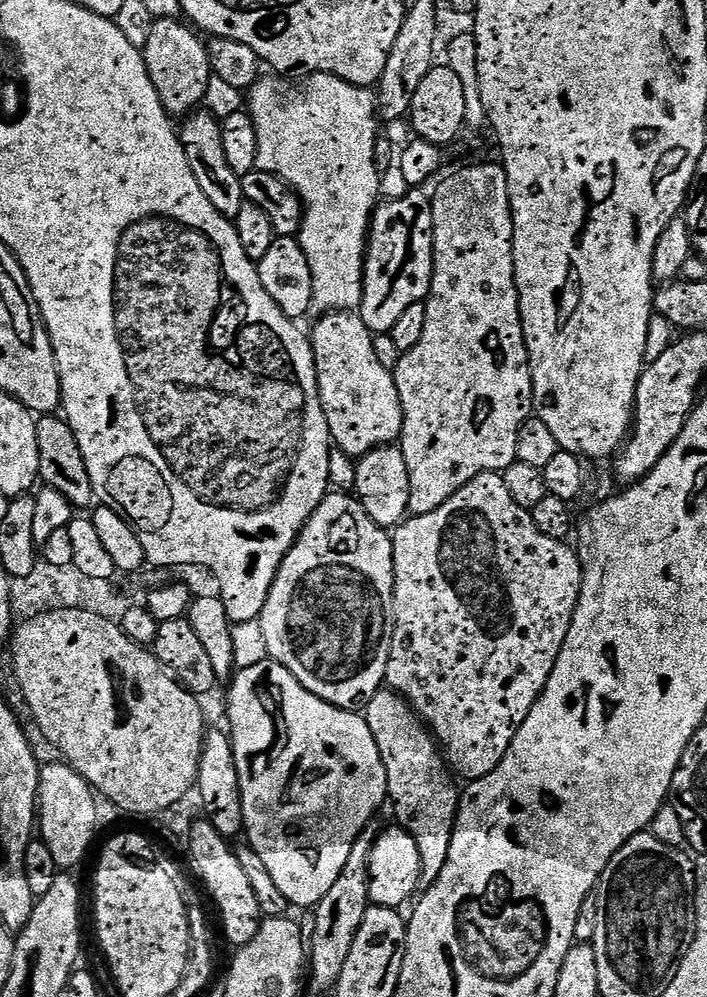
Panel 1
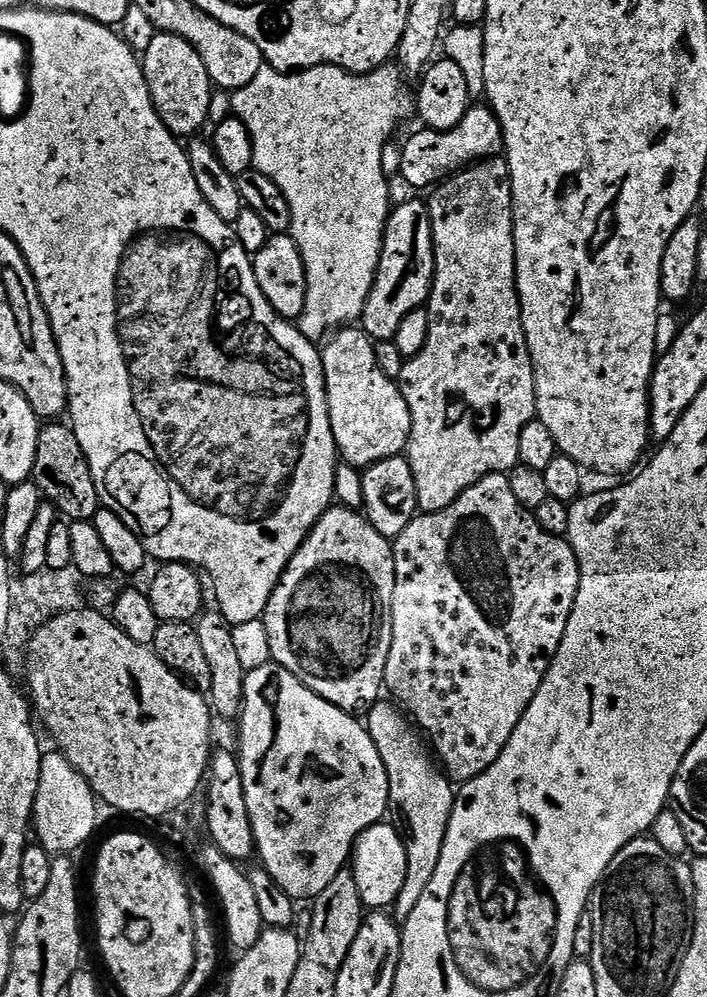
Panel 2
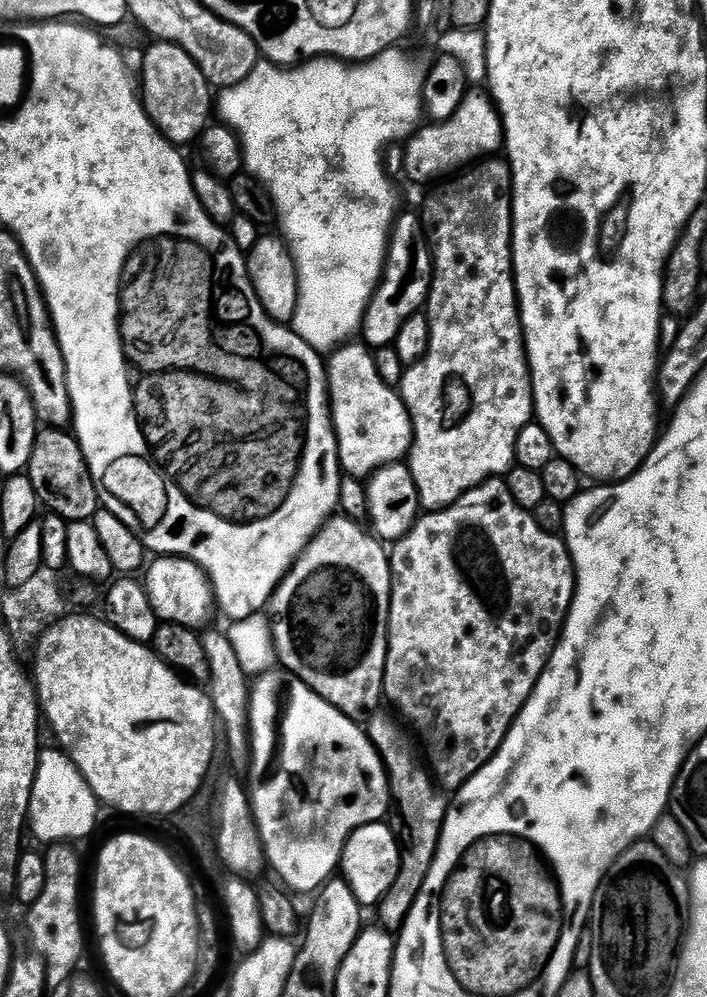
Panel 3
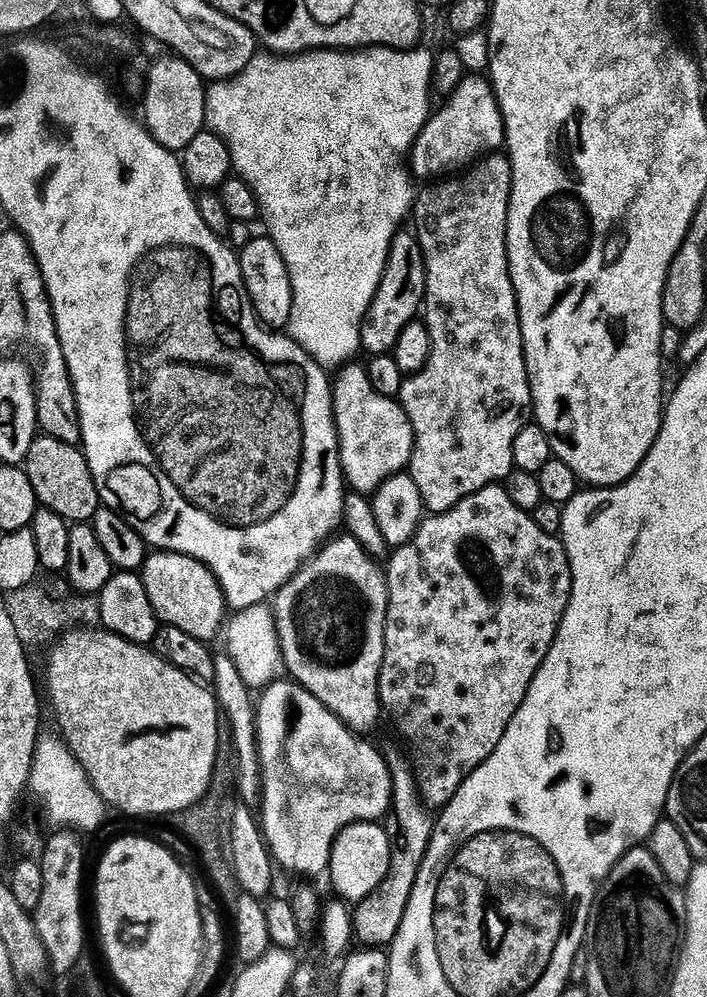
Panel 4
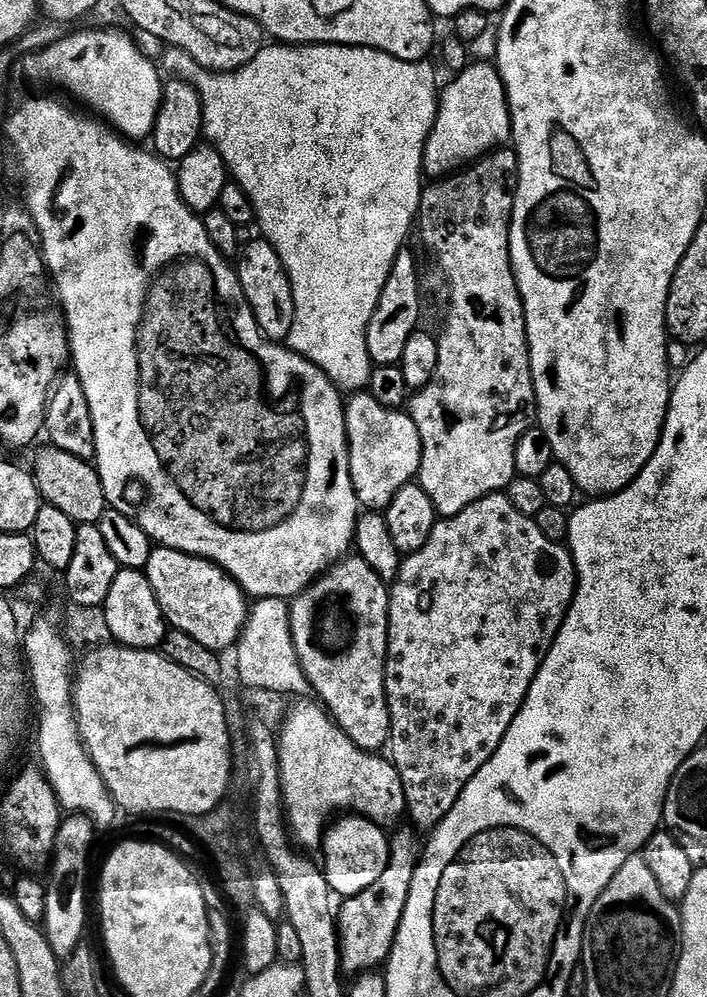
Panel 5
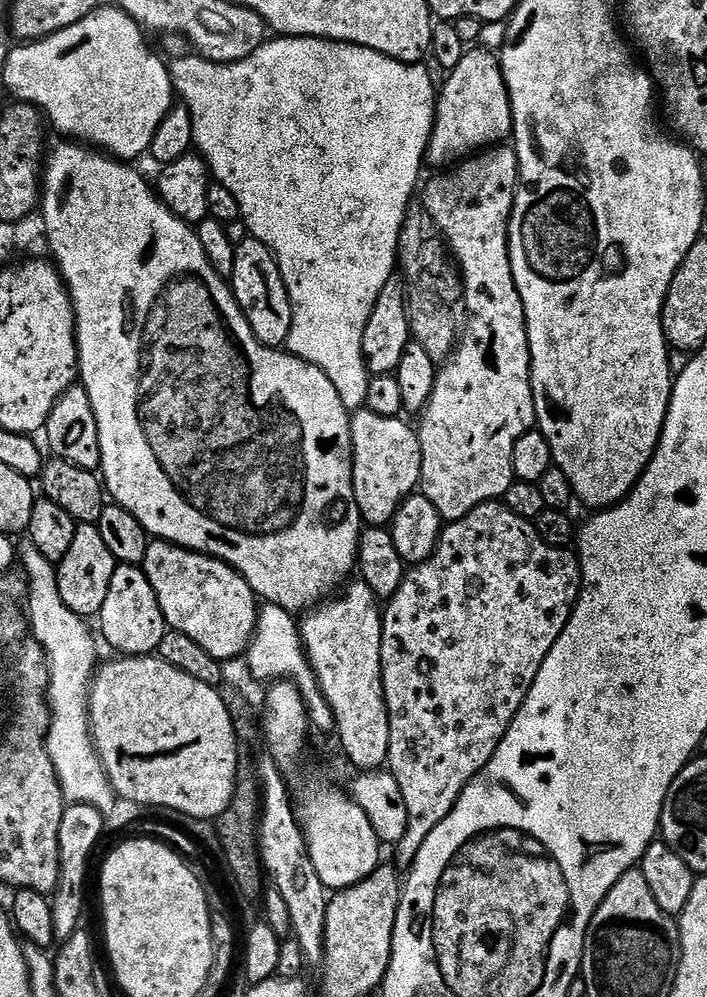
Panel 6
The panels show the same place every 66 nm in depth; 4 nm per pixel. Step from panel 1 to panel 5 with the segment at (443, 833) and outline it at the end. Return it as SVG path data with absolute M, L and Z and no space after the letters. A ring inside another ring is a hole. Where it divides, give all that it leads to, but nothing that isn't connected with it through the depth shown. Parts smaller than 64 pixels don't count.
M415 831L392 832L388 845L388 865L382 870L382 878L374 882L374 886L366 886L362 894L354 894L343 901L338 908L338 931L340 933L340 967L345 973L363 974L369 970L376 970L387 961L396 941L396 935L402 922L402 914L406 910L406 902L410 894L410 886L414 882L416 865L418 863L418 848L416 852Z

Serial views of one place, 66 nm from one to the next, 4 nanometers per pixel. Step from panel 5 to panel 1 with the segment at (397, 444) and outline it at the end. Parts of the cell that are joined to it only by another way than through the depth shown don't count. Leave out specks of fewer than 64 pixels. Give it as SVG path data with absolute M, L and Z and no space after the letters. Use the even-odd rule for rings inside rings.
M355 311L328 312L310 332L312 353L316 359L316 377L320 387L320 401L326 414L332 443L348 456L361 458L376 448L395 445L404 435L404 410L396 377L374 354L374 334L365 326L364 320Z

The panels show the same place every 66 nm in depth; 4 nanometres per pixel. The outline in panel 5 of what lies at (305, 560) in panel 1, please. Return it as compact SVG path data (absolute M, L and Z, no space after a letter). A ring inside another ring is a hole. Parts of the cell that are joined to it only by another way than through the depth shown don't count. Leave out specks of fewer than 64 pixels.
M357 554L332 565L309 588L291 601L290 634L298 662L309 680L311 691L329 716L363 752L373 754L389 743L392 734L390 710L384 689L384 663L388 657L388 597L390 588Z

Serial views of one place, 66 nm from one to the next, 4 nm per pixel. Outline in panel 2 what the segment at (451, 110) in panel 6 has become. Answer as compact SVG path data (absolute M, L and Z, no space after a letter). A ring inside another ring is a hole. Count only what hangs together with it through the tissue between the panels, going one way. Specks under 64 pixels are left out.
M483 106L469 108L465 117L449 132L435 132L431 130L421 130L416 132L404 144L404 153L400 156L400 172L404 175L404 180L412 188L428 188L439 185L445 178L477 163L491 160L501 155L504 148L504 132L500 129L500 120L492 111L491 107Z

